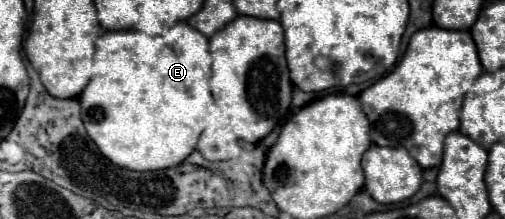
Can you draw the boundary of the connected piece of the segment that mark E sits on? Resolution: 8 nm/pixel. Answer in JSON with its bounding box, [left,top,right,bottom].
[80,19,218,171]

